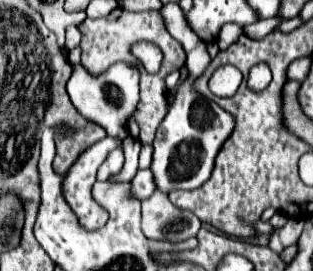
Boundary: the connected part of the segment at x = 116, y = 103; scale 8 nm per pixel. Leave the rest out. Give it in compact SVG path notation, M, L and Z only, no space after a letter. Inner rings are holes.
M116 63L114 67L110 67L110 71L106 71L106 75L98 75L98 77L90 75L82 65L74 65L72 77L66 85L68 95L74 107L78 109L78 113L104 127L110 137L118 137L118 139L128 137L126 119L130 117L130 113L134 113L134 107L138 105L138 95L140 95L138 87L140 87L140 71L132 63Z

